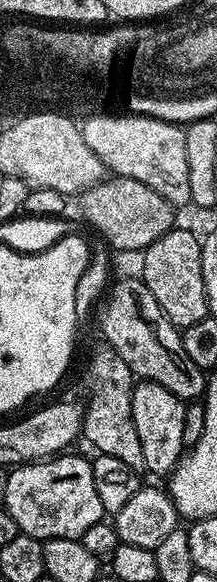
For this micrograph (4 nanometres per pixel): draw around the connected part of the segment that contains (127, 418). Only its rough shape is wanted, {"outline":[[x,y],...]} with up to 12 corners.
{"outline":[[111,347],[87,367],[82,438],[142,472],[136,378]]}

